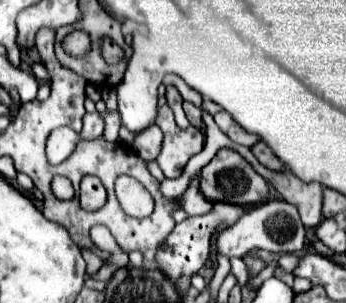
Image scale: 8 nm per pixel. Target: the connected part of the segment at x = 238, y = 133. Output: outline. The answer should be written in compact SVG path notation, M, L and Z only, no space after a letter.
M221 110L219 114L215 114L215 122L217 122L217 126L219 126L233 142L237 142L237 144L243 144L243 146L249 146L249 148L251 148L253 144L259 142L259 136L245 132L225 110Z

